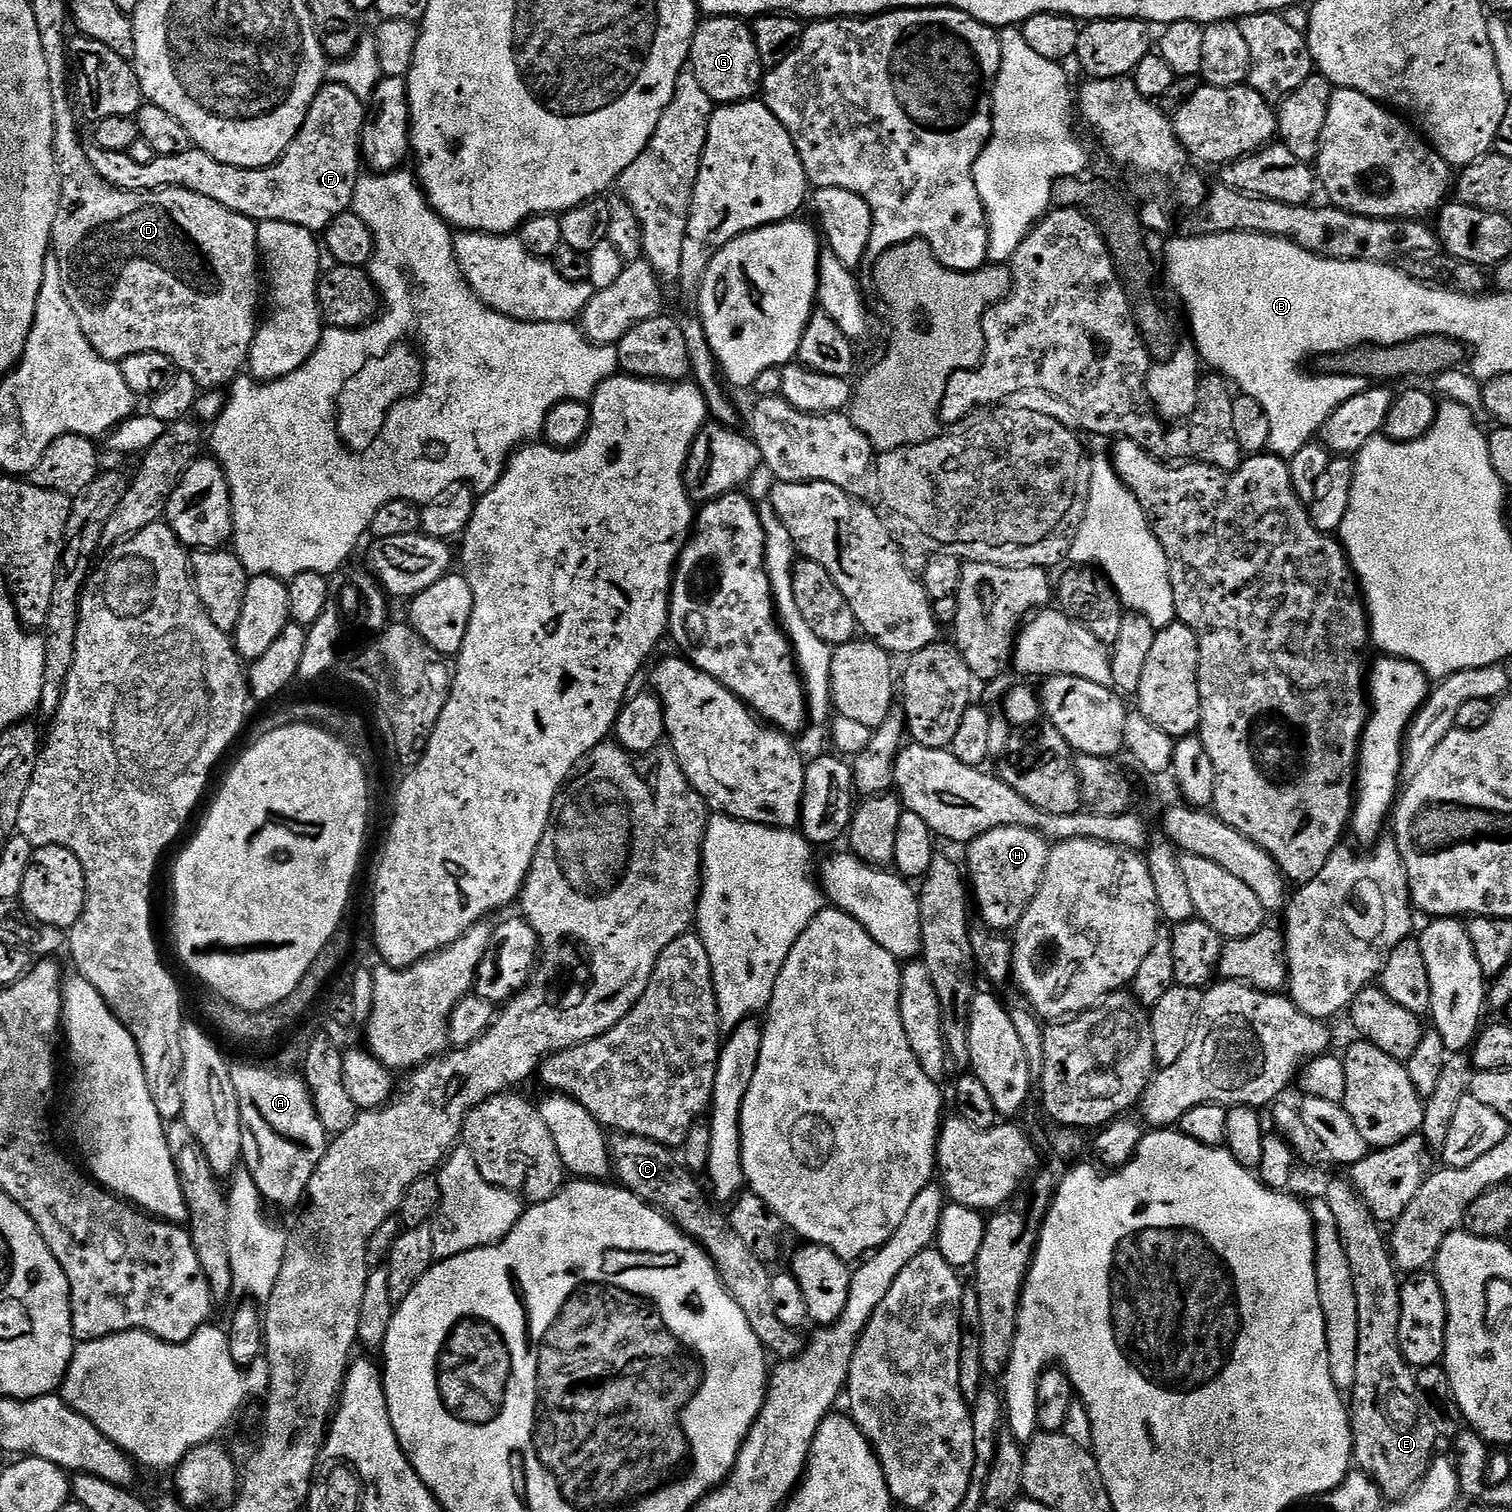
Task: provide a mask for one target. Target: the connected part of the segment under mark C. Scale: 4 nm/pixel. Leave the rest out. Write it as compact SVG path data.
M623 1134L611 1137L610 1151L615 1179L620 1179L617 1181L638 1199L646 1201L653 1208L659 1208L672 1223L678 1225L704 1249L716 1267L725 1290L732 1295L734 1302L738 1302L738 1306L742 1306L742 1314L746 1314L750 1328L754 1334L758 1334L760 1345L780 1360L799 1356L802 1351L801 1333L790 1326L782 1326L778 1314L774 1314L774 1300L770 1298L773 1273L768 1272L769 1265L750 1254L750 1249L742 1243L742 1238L734 1234L727 1215L723 1211L720 1213L715 1208L717 1205L704 1197L699 1182L676 1161L677 1153L646 1138Z

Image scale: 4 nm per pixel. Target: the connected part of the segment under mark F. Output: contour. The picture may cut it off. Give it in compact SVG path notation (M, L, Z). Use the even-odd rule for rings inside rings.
M328 82L321 88L306 114L304 125L300 127L298 134L278 161L282 166L290 166L292 186L290 186L290 190L286 190L282 200L278 200L276 204L264 206L264 221L290 222L320 234L330 226L330 222L334 222L334 218L338 218L338 214L351 209L356 181L362 175L360 135L364 129L366 115L365 101L363 99L360 101L356 96L359 96L357 89L348 88L345 84Z

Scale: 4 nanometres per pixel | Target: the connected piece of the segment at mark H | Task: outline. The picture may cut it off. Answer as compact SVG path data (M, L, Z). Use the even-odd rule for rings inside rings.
M1028 828L990 830L967 845L966 880L974 908L984 919L983 927L996 934L1008 934L1024 917L1032 899L1038 894L1046 870L1049 841Z

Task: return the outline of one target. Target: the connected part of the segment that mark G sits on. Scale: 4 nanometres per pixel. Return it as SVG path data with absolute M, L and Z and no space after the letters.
M709 16L701 19L692 39L690 71L696 75L713 105L753 99L762 84L762 67L751 27L743 19L734 16Z

